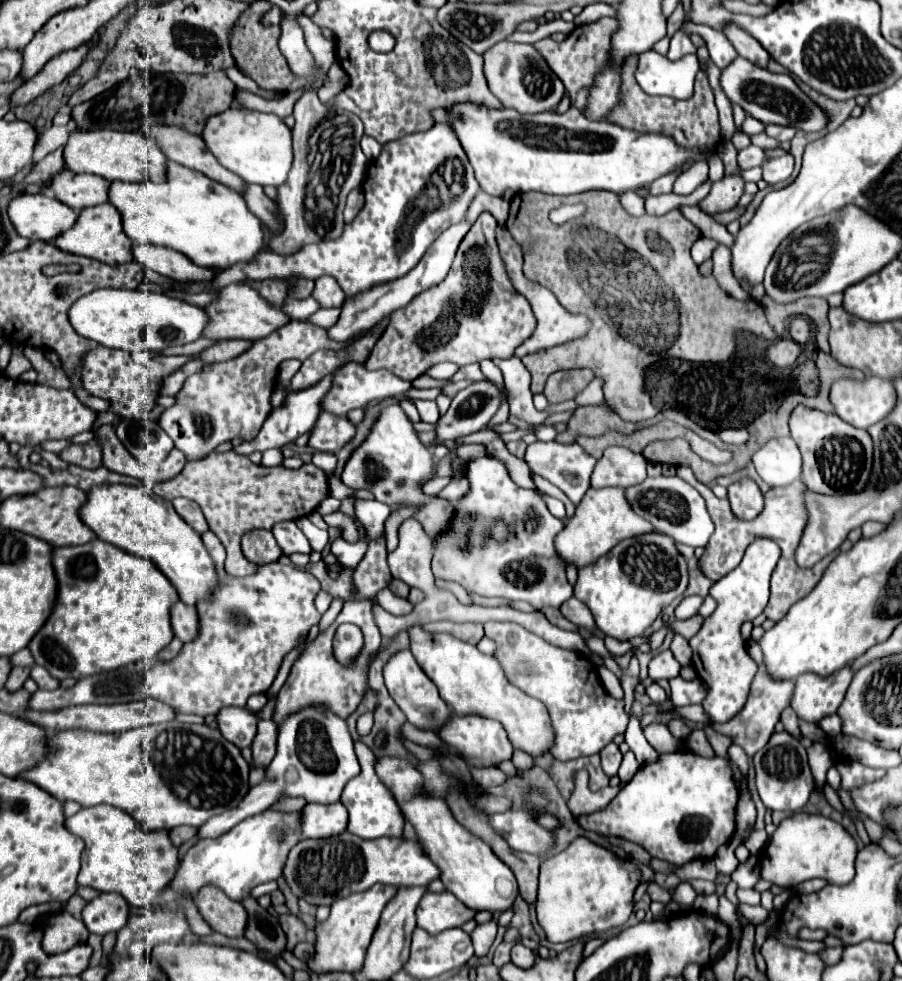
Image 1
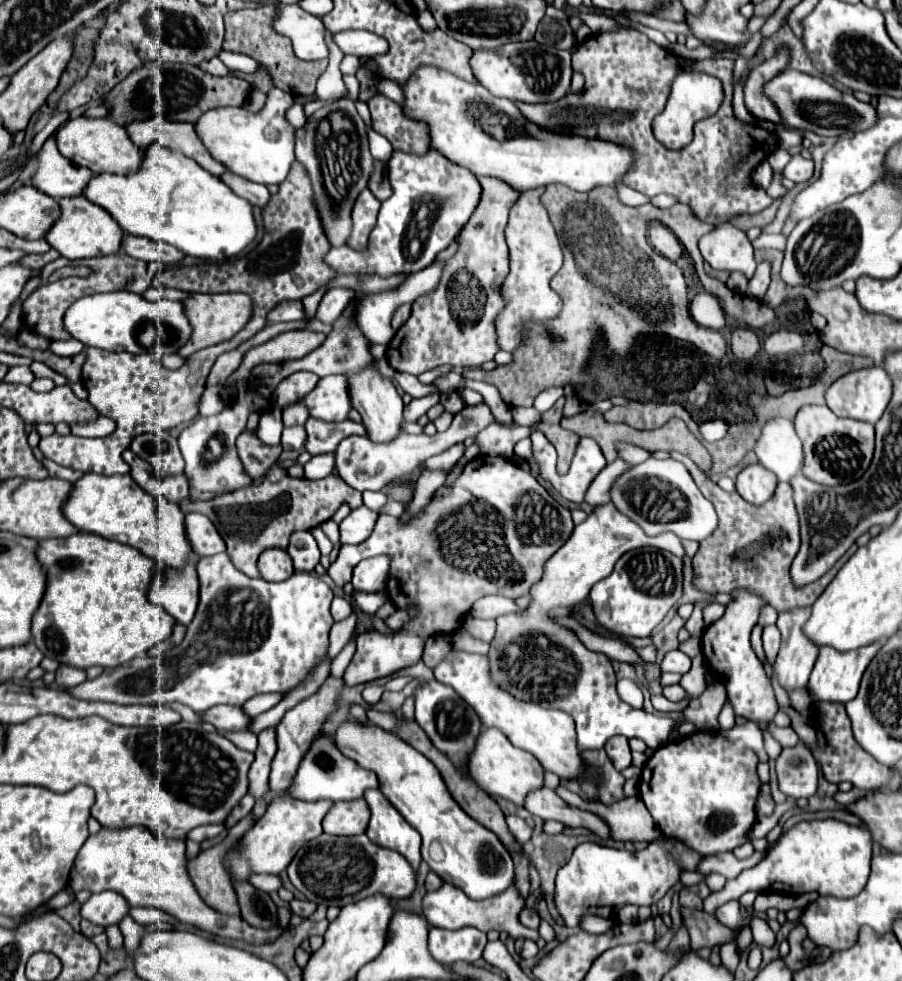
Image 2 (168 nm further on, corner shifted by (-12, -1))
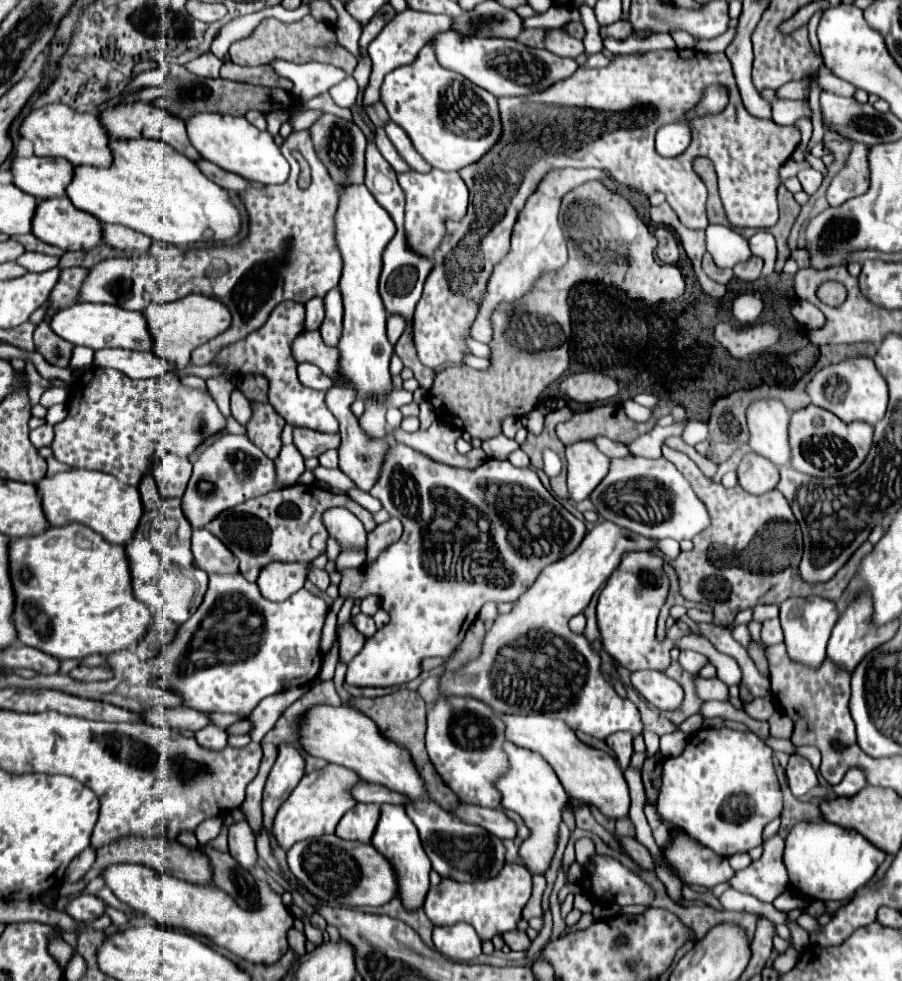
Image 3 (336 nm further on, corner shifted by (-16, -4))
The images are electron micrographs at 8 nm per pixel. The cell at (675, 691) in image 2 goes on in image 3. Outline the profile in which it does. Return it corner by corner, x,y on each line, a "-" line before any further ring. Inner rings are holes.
658,670
632,672
632,684
650,702
650,706
666,712
676,710
682,704
684,692
678,682

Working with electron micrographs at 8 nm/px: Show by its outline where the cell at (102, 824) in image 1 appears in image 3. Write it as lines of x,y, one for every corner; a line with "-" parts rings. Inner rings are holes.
110,864
100,872
100,878
104,878
106,886
116,894
116,898
136,912
150,916
160,926
206,936
216,946
228,948
236,956
252,960
254,964
274,964
288,950
286,934
292,928
294,918
282,904
282,898
264,882
258,882
260,912
244,912
244,908
240,908
220,888
196,888
196,884
160,874
144,864

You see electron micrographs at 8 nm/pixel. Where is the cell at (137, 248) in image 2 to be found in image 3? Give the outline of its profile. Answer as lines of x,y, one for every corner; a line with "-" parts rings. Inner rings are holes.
104,224
104,242
116,250
134,252
134,254
146,254
152,246
152,238
132,228
124,228
116,224

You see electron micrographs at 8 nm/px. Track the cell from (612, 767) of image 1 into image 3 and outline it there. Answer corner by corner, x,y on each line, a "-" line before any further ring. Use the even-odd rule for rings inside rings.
616,732
616,734
608,736
606,744
616,752
616,758
618,758
622,770
626,770
630,764
630,756
632,756
632,734
630,732

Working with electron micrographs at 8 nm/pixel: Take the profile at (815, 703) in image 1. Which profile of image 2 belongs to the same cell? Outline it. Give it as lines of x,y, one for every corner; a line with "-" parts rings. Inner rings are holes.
876,641
876,645
866,645
864,649
854,649
852,653
836,653
836,649
820,649
820,655
816,659
816,665
808,683
814,697
818,701
840,701
840,703
846,703
852,697
856,697
862,673
882,645
884,641

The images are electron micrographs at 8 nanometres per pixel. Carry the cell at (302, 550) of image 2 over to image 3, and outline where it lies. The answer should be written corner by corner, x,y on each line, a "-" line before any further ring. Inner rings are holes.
306,562
306,570
308,570
308,580
310,582
314,582
322,590
328,588
330,578
328,578
328,572
324,568
316,568
316,566
312,566
312,562

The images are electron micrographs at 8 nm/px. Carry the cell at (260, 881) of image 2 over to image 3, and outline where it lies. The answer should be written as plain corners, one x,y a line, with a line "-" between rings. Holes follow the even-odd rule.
238,822
228,828
228,846
230,846
230,856
244,868
252,870
258,866
258,854
254,846
254,832
248,826
248,822

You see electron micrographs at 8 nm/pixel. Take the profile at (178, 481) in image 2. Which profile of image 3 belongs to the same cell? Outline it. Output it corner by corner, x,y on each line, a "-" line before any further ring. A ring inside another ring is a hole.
164,498
160,510
144,512
135,537
126,546
128,558
132,560
136,600
176,624
184,624
196,612
208,588
208,574
192,560
190,530
190,522
180,508
180,498

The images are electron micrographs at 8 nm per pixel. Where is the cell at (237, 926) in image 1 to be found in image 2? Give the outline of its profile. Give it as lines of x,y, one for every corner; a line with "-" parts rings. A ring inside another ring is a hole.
249,814
245,818
241,819
235,826
229,829
229,832
218,845
206,849
206,851
200,851
198,857
194,859
186,859
186,871
188,871
188,877
192,879
196,891
200,893
200,897
212,905
216,911
222,911
222,913
228,913
228,915
240,915
240,909
238,909
238,903
236,903
236,893
234,893
234,887
230,883
230,877
228,877
228,871
224,869
224,853
228,853
228,847
234,844
240,839
255,823
255,819
252,814

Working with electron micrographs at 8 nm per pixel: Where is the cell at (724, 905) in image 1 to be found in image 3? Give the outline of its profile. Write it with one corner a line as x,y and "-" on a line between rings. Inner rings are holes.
824,820
796,824
786,838
784,850
784,866
788,870
792,890
816,900
838,902
850,900
860,886
870,882
884,858
886,854
856,830
846,830

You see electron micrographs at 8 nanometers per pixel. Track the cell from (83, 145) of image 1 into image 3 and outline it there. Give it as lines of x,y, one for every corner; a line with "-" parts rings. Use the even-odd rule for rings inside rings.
48,104
44,108
34,110
30,116
24,118
20,126
20,134
34,144
36,156
58,156
66,158
74,166
98,166
98,168
112,168
112,136
100,122
96,114
78,114
76,110
68,108
66,104

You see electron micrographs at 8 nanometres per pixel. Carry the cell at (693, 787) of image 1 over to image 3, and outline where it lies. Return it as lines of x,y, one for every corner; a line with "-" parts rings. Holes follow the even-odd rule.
702,728
688,738
688,746
676,758
662,762
662,786
658,794
658,814
682,828
702,846
728,858
738,852
748,852
762,844
764,826
780,816
782,792
772,764
772,750
754,734
730,728

